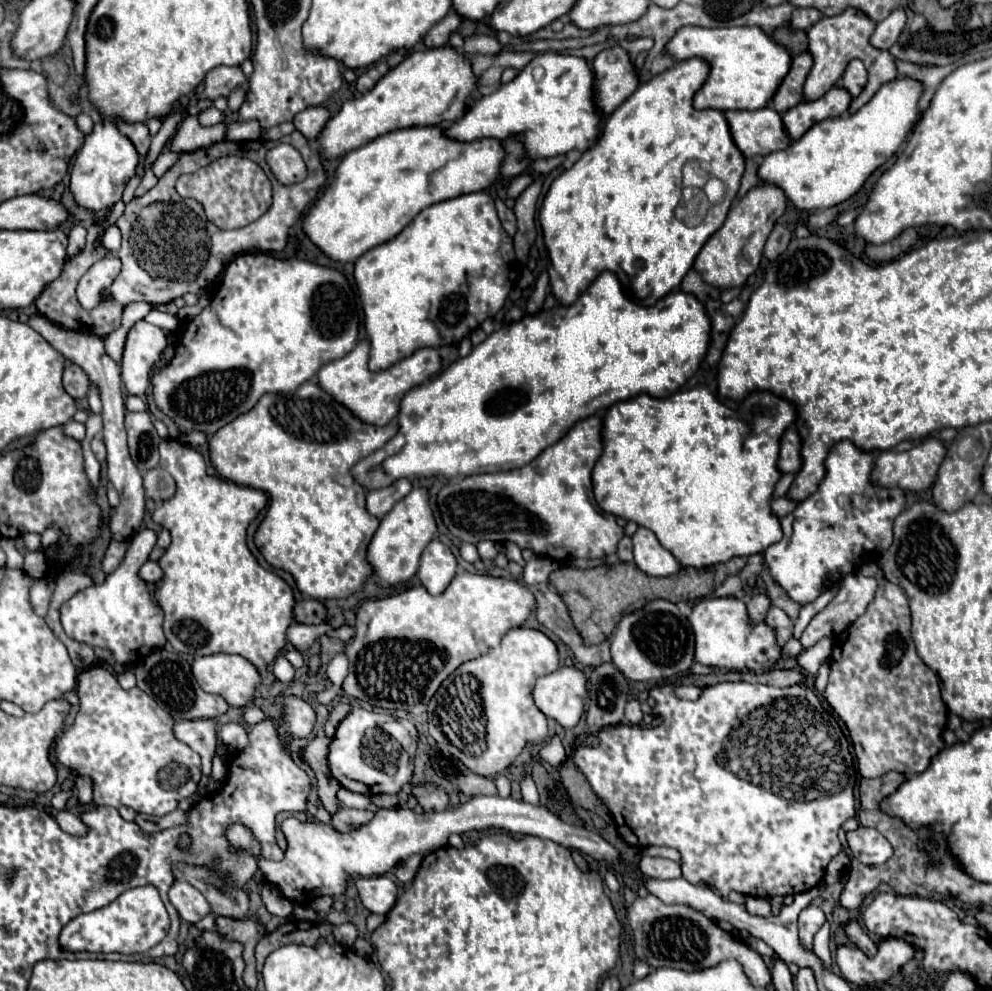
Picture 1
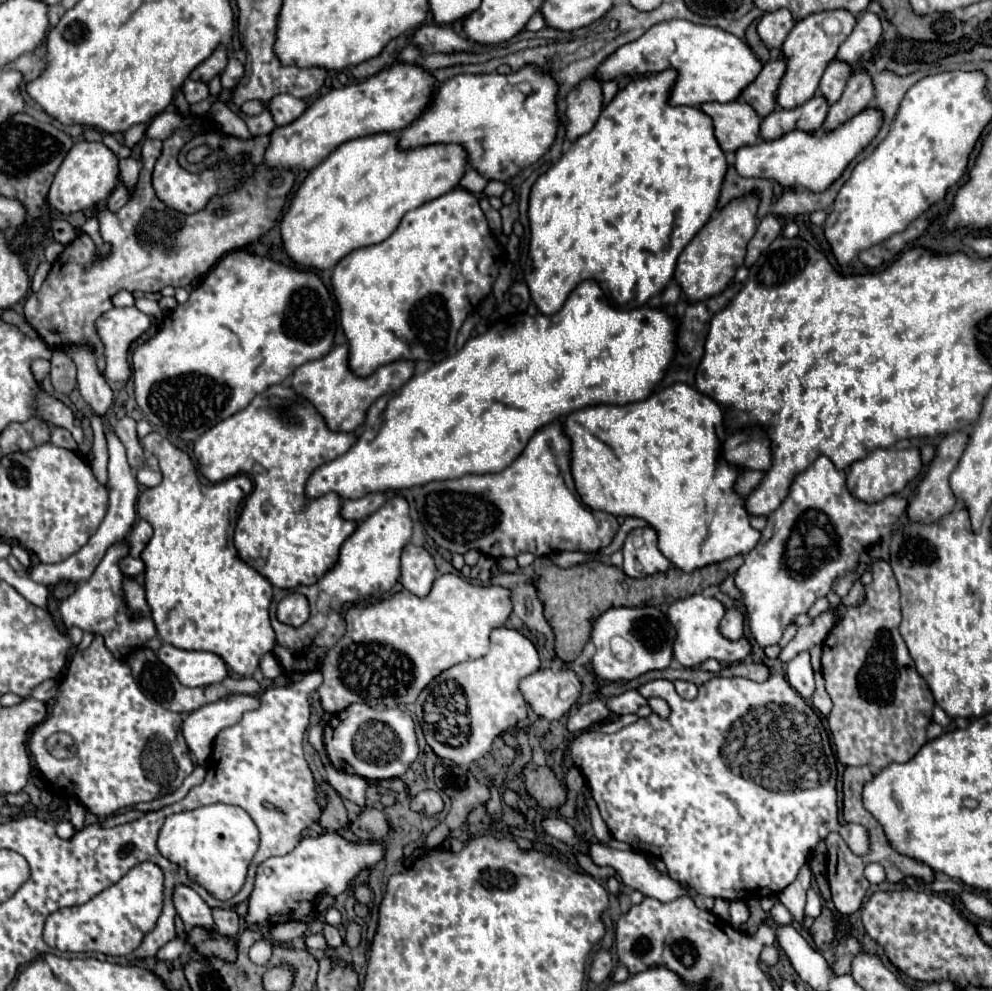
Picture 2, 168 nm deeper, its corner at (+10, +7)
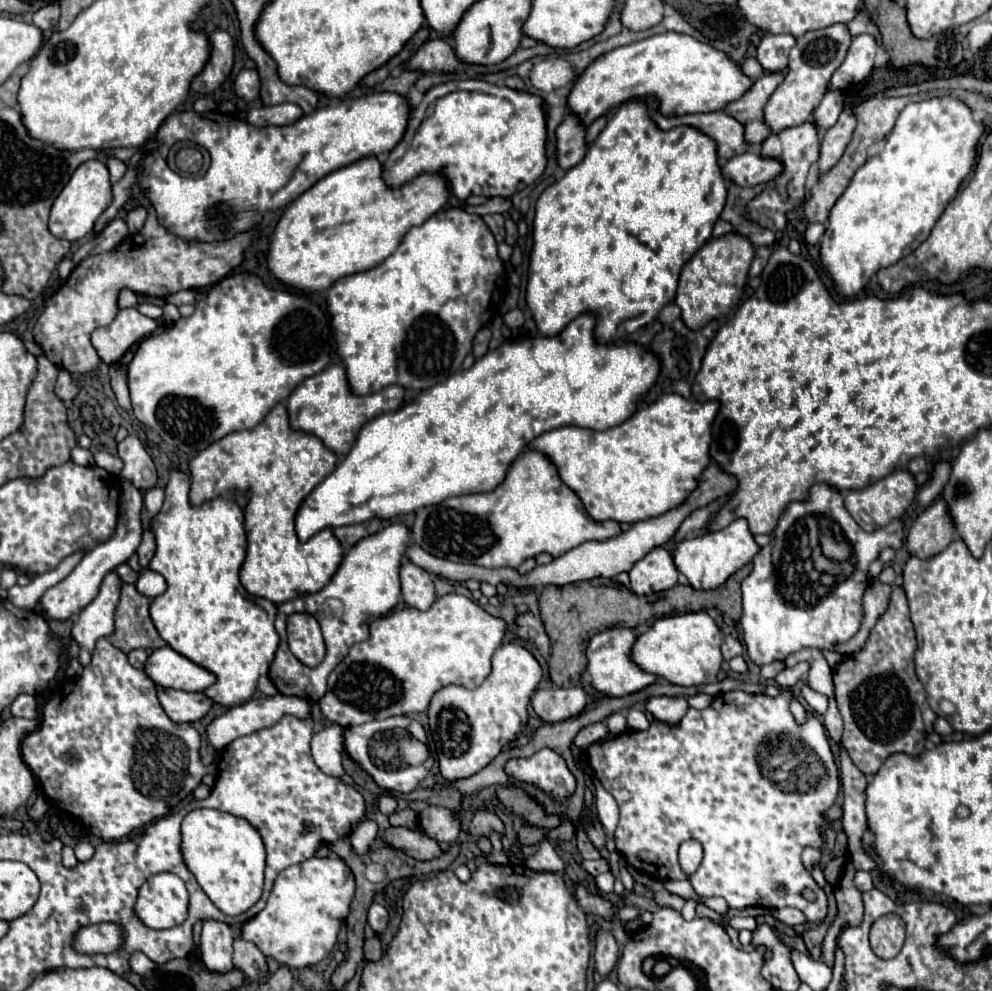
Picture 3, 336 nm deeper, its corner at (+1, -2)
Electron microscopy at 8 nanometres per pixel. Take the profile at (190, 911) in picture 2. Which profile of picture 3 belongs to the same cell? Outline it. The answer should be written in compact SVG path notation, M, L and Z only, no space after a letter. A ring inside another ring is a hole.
M204 922L202 928L202 940L200 940L200 952L202 962L210 972L226 974L234 968L232 964L232 928L224 922Z

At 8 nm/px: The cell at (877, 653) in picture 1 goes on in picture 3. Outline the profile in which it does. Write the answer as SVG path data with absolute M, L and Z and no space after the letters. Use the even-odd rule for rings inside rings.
M894 588L888 610L876 620L866 646L858 654L850 654L844 662L834 670L834 686L836 686L836 702L838 710L844 718L844 736L842 746L850 752L852 762L870 778L882 766L882 762L896 754L904 752L910 756L918 756L924 750L924 742L928 732L932 732L932 722L936 720L934 712L926 708L926 692L914 672L914 652L916 652L916 636L914 626L908 612L906 594L902 588Z

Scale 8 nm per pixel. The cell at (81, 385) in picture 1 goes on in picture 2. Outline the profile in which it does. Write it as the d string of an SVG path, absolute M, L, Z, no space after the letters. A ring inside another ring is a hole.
M59 349L53 351L53 357L51 357L51 385L53 385L55 393L69 395L77 385L75 375L77 375L75 363L63 351L59 351Z

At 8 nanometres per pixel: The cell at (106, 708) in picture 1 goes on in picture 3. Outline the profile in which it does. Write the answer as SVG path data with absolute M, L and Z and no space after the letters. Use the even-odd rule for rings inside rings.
M100 638L100 640L98 640L96 650L94 650L94 654L92 654L90 666L86 666L76 680L66 682L66 684L62 686L62 690L56 692L56 694L40 708L40 726L38 726L34 732L30 732L30 734L24 738L24 742L22 742L22 758L24 758L24 762L26 762L26 766L32 770L32 774L40 780L40 784L42 784L46 796L48 796L58 808L62 808L62 810L66 810L66 812L78 816L78 818L84 822L84 826L88 826L90 834L102 838L104 842L120 840L120 838L132 834L136 828L144 828L144 826L148 826L148 824L152 824L156 818L166 816L166 814L170 812L168 802L174 800L176 790L178 790L178 802L182 802L182 800L200 784L202 776L206 774L206 768L204 768L204 764L200 762L198 750L200 750L200 734L196 732L196 728L194 728L192 724L176 724L176 722L172 722L172 720L164 714L164 710L162 710L162 706L160 706L160 702L158 702L156 684L154 684L142 670L136 670L136 668L128 662L126 654L124 654L122 650L116 650L106 638ZM66 754L72 754L72 760L68 760Z

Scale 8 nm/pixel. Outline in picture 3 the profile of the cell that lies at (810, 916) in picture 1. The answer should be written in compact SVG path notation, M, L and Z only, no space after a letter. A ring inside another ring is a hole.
M812 846L804 848L802 860L804 860L804 866L806 866L806 868L812 868L814 864L820 862L820 850L818 850L818 848L812 848Z

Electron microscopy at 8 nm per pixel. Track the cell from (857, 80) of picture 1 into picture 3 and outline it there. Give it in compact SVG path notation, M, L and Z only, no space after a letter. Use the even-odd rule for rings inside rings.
M826 92L826 96L822 98L822 102L818 104L818 108L814 110L812 116L812 124L816 124L816 128L820 132L828 130L830 126L836 124L840 112L842 112L842 104L844 104L844 96L842 92Z

